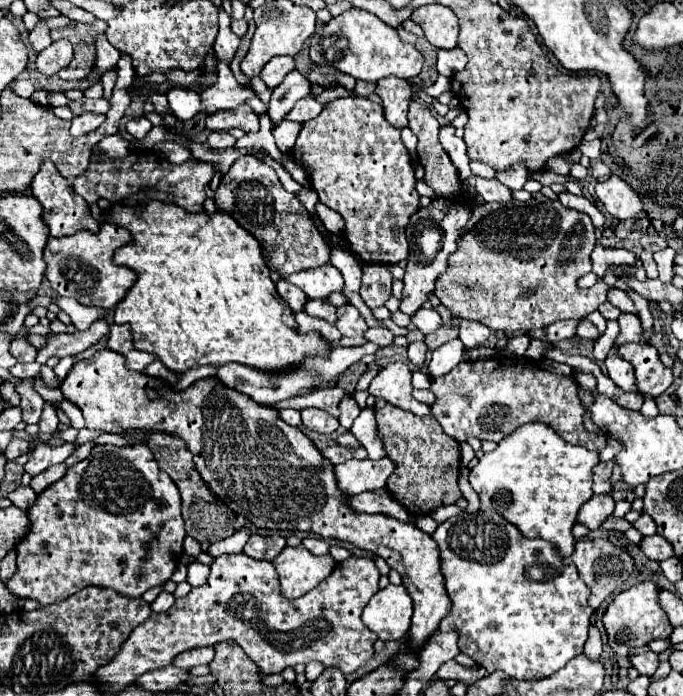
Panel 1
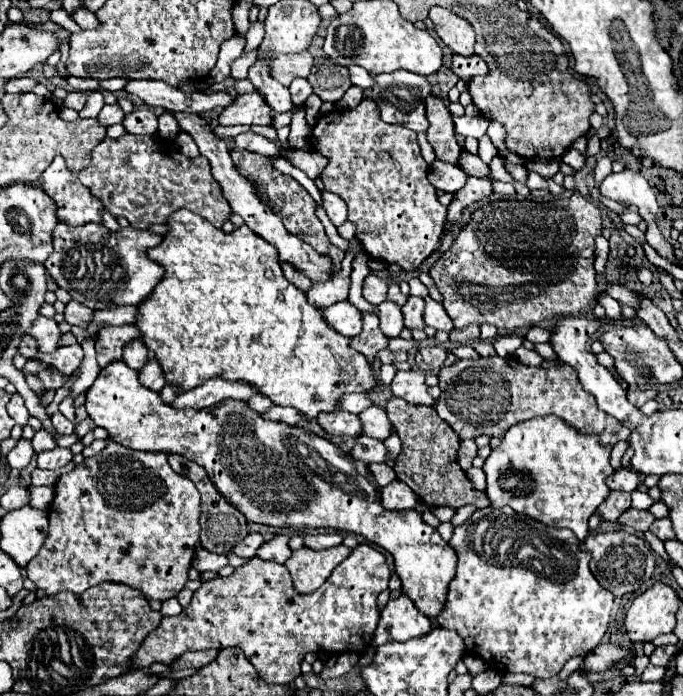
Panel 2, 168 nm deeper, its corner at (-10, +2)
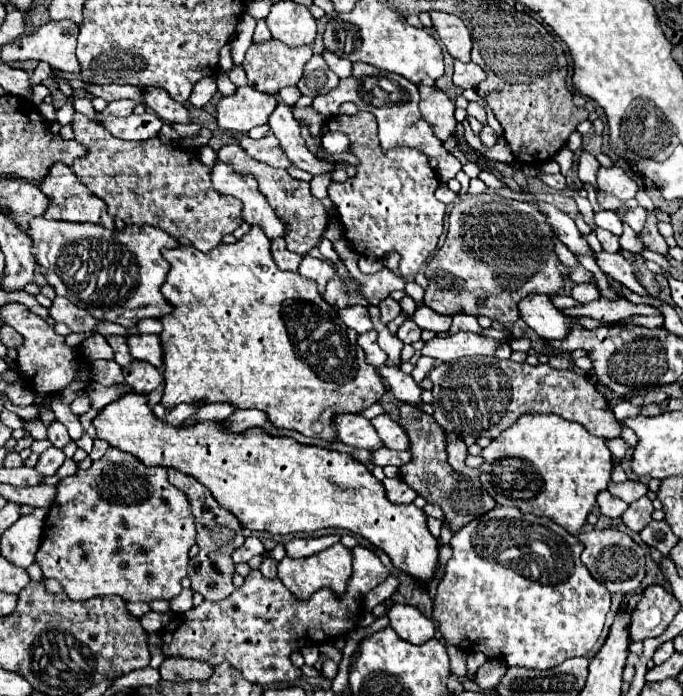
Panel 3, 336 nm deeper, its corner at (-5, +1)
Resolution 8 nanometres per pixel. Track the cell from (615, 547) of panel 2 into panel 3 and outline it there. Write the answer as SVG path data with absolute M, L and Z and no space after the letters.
M607 528L607 530L581 532L577 538L585 546L581 560L597 582L605 584L605 588L609 592L633 594L637 590L637 586L641 584L641 580L645 576L645 552L637 542L631 540L631 536L627 536L621 530Z

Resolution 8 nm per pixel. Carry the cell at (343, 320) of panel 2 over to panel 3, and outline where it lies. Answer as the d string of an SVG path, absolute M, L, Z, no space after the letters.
M349 306L349 308L343 308L343 310L339 310L339 316L341 316L341 320L345 320L345 324L349 328L357 330L359 334L369 332L373 328L371 318L369 318L369 310L365 306Z

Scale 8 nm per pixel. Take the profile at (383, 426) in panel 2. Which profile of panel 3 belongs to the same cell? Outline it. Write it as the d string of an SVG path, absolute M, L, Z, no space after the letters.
M381 414L377 418L371 420L375 430L379 432L381 440L385 442L387 448L393 448L393 450L409 450L409 436L407 432L397 424L393 422L387 414Z

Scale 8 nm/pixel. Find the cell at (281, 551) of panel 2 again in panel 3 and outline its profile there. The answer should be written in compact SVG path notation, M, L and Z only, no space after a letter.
M263 554L263 564L259 570L265 578L277 578L277 562L271 560L267 554Z

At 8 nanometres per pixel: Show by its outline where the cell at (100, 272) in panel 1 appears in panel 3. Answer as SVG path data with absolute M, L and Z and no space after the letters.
M37 216L29 222L27 234L31 238L31 252L39 264L45 280L55 288L57 296L69 298L75 306L87 310L97 320L109 320L125 328L135 328L143 318L163 318L173 306L161 294L161 284L167 278L169 262L161 256L163 248L177 248L177 238L169 236L161 228L153 226L127 226L123 230L109 232L99 224L75 224L75 222L53 222Z

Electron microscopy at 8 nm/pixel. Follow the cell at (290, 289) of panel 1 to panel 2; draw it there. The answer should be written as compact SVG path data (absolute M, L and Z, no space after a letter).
M282 263L282 271L284 271L284 277L286 277L294 287L298 287L298 289L304 291L304 293L310 291L310 287L312 287L310 279L306 279L306 275L302 275L298 269L290 267L288 263Z

